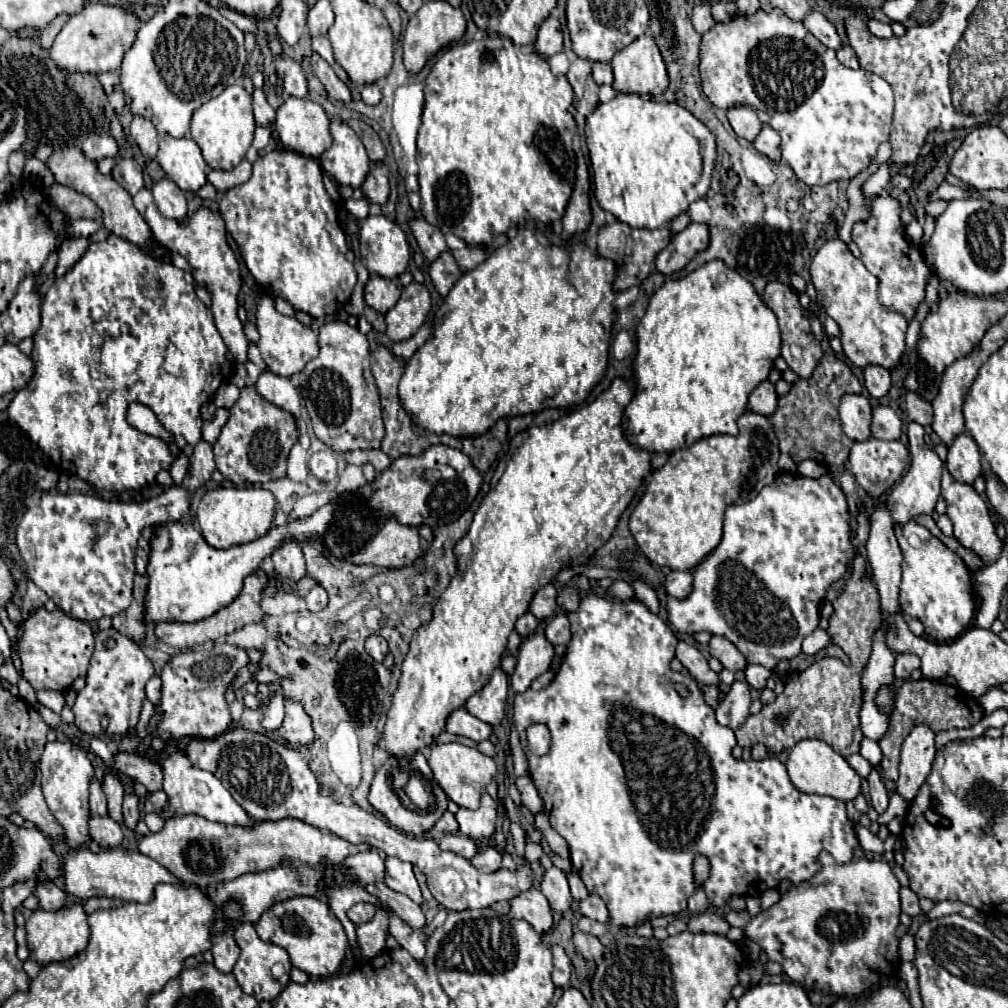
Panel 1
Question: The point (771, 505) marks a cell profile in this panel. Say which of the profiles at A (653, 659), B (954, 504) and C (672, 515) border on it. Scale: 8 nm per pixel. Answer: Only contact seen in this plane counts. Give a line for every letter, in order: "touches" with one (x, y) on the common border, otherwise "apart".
A: touches (671, 627)
B: apart
C: touches (724, 513)

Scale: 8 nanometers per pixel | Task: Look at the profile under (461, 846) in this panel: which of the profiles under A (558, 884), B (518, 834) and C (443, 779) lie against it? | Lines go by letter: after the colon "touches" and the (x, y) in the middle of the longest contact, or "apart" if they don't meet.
A: apart
B: apart
C: apart

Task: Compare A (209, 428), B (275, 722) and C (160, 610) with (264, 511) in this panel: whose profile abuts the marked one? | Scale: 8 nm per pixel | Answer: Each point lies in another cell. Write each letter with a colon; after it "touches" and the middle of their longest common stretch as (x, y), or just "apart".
A: apart
B: apart
C: touches (229, 546)

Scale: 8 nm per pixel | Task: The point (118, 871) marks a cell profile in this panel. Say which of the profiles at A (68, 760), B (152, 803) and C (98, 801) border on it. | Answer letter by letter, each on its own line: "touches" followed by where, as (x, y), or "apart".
A: touches (79, 848)
B: apart
C: apart

